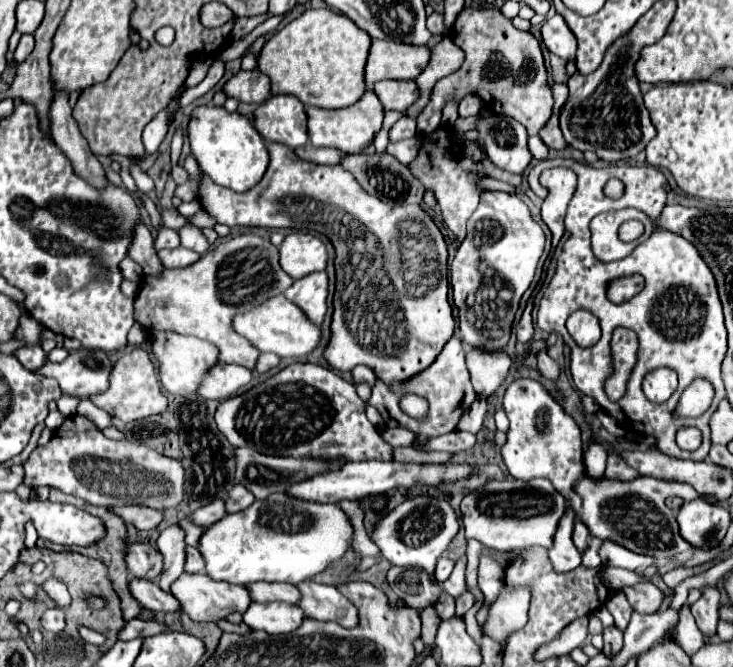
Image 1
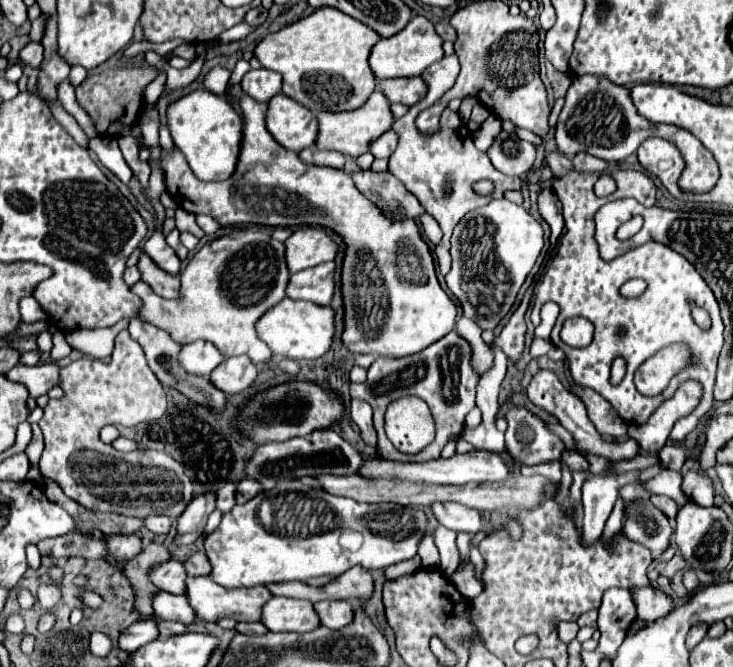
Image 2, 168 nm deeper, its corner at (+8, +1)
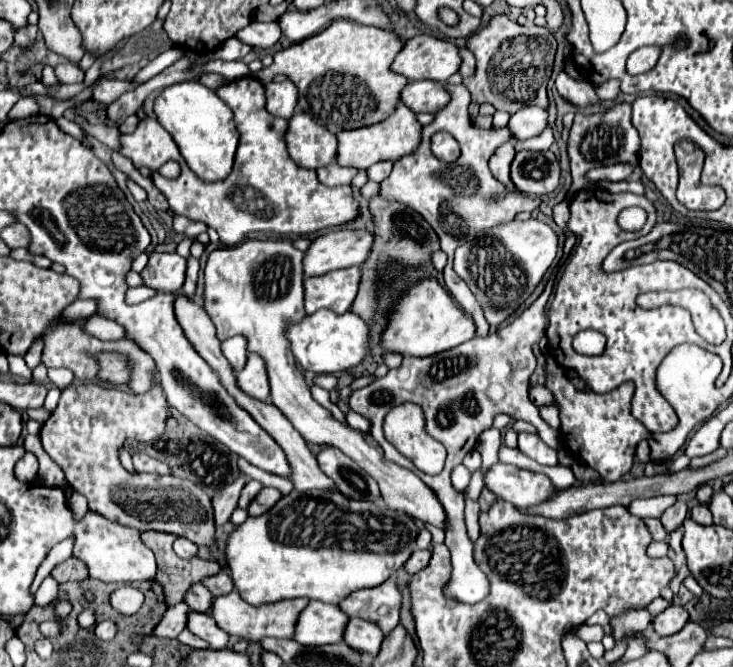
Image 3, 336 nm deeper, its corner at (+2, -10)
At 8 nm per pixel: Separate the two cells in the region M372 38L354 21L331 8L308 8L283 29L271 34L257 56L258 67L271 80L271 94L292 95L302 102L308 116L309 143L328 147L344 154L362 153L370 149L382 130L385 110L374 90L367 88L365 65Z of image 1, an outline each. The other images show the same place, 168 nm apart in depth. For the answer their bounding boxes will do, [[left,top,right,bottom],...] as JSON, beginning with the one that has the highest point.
[[257,8,372,109],[307,88,385,154]]

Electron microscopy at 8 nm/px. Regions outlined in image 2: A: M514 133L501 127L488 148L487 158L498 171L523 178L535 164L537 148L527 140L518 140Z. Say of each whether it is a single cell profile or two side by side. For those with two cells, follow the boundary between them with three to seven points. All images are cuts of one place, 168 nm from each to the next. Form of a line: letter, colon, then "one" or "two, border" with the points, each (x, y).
A: one

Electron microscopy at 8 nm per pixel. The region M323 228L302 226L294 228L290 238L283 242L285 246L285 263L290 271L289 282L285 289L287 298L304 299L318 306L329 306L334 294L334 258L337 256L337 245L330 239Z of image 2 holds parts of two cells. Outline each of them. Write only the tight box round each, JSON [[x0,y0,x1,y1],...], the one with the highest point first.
[[283,226,338,275],[285,261,335,306]]

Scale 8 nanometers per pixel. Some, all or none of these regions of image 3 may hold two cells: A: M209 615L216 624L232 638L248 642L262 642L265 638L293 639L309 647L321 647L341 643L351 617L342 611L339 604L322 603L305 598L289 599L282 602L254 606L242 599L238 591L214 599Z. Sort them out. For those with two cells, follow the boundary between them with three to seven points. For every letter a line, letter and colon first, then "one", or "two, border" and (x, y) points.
A: two, border (309, 600), (298, 615), (293, 638)

